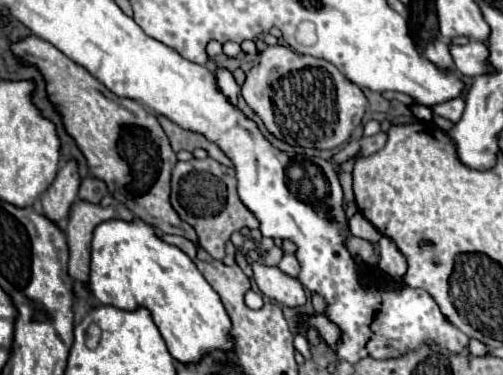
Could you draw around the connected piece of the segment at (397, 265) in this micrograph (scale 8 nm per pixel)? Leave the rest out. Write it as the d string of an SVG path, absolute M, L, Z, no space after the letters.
M383 236L379 240L379 252L381 252L379 268L383 272L387 272L390 276L403 276L407 272L407 262L405 262L403 254L397 250L397 246L393 246L393 242L389 238Z

